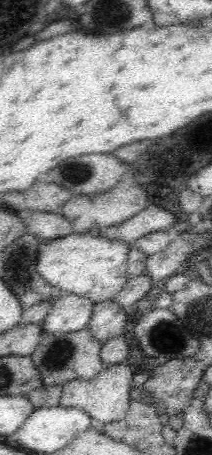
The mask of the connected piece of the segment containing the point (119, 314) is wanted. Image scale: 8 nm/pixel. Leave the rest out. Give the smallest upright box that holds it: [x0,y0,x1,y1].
[87,299,129,344]

